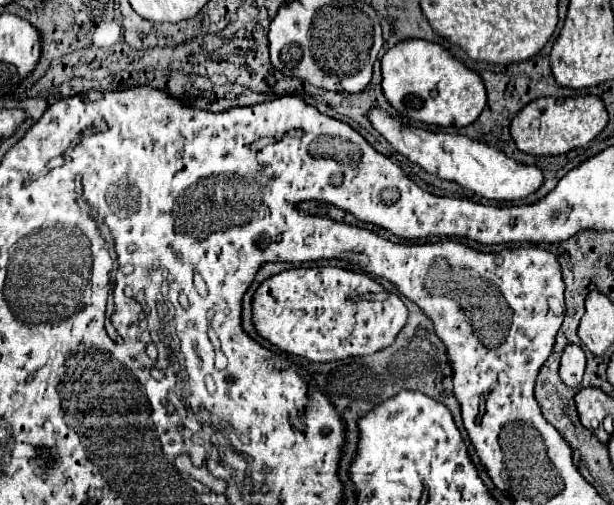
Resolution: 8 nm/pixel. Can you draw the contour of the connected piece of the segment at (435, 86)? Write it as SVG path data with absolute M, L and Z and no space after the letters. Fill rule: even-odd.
M404 39L388 49L382 57L382 91L388 103L408 119L422 121L426 125L438 127L466 127L478 119L482 109L486 107L486 89L476 71L462 65L460 59L454 57L452 51L444 49L438 43L424 39Z

